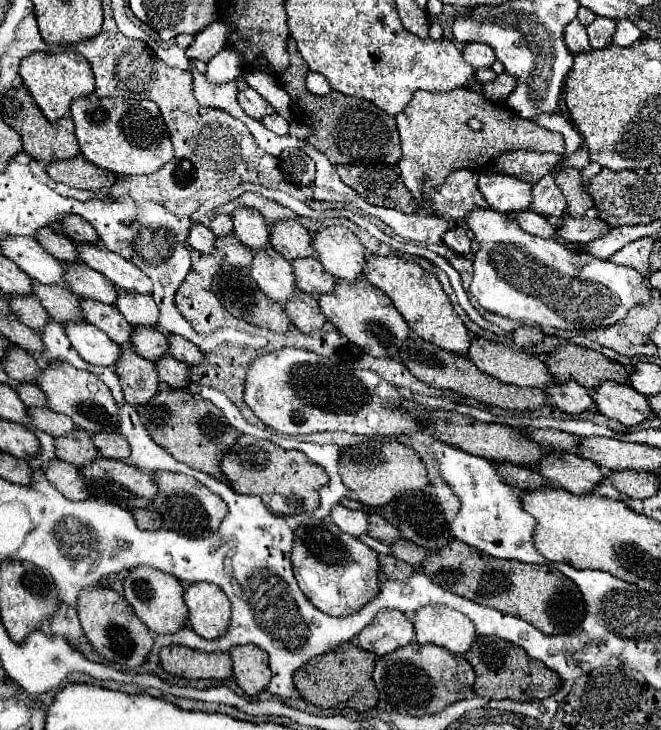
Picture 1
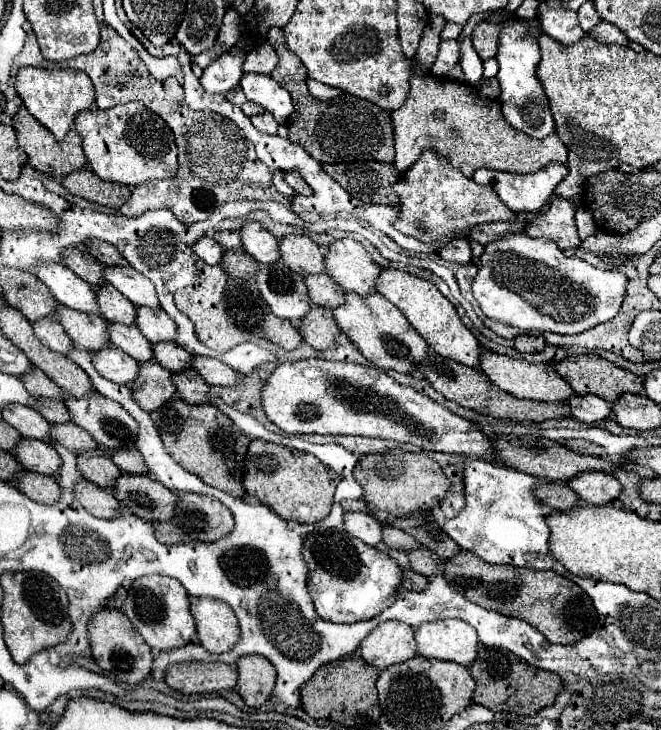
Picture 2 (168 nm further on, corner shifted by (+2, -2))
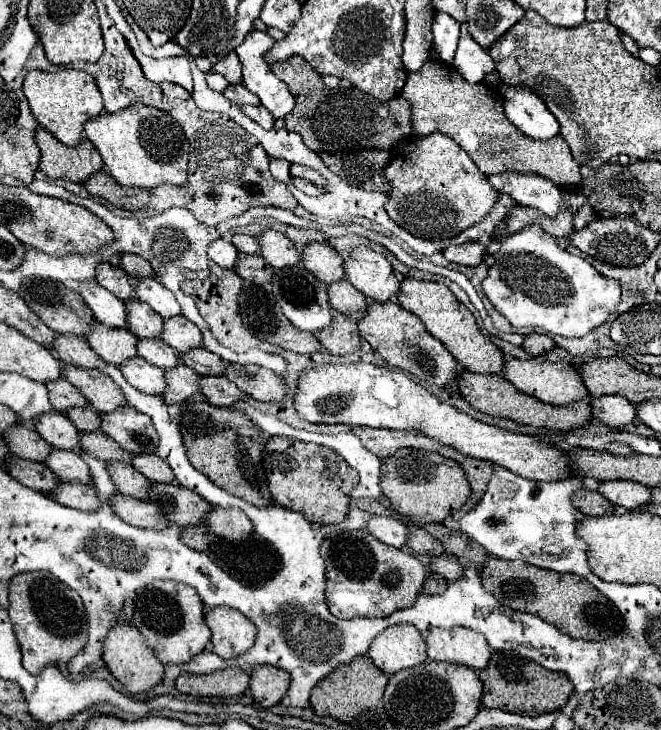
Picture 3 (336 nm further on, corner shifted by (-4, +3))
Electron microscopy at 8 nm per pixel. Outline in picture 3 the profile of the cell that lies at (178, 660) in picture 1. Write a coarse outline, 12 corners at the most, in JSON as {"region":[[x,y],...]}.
{"region":[[241,668],[181,674],[181,694],[229,698],[247,690]]}

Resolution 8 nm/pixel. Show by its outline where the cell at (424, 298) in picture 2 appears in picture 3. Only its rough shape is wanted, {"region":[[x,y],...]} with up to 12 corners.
{"region":[[401,280],[397,300],[461,366],[501,374],[503,352],[445,284]]}

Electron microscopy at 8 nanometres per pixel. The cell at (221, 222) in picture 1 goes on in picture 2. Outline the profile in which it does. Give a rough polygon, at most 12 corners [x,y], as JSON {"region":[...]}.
{"region":[[219,231],[215,239],[223,249],[241,249],[241,237],[235,231]]}

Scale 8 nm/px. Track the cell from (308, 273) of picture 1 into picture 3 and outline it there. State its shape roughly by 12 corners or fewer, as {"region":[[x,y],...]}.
{"region":[[347,280],[329,284],[331,306],[353,318],[365,314],[367,298]]}

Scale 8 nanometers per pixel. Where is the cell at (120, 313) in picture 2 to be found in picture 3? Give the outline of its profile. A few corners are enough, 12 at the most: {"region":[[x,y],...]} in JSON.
{"region":[[125,302],[127,328],[141,338],[161,336],[163,318],[145,302]]}

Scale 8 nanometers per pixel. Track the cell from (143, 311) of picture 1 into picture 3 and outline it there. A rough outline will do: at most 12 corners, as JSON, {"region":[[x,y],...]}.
{"region":[[185,316],[165,318],[161,338],[177,352],[201,346]]}

